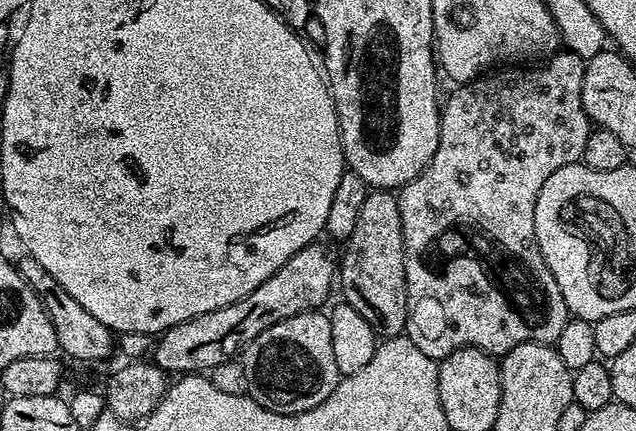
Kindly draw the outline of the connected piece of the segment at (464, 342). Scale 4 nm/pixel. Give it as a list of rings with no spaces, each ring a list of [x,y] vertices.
[[[562,49],[562,50],[561,50],[561,51],[560,51],[560,52],[557,52],[557,53],[554,53],[554,54],[553,54],[553,55],[552,55],[552,57],[550,57],[550,58],[549,58],[549,59],[548,59],[548,60],[545,60],[545,61],[542,61],[542,62],[541,62],[541,63],[540,63],[540,64],[537,64],[537,65],[541,65],[541,64],[542,64],[542,66],[537,66],[537,67],[535,67],[535,68],[534,68],[534,70],[525,70],[525,69],[529,69],[529,68],[501,68],[501,69],[498,69],[498,70],[497,70],[497,71],[496,71],[496,72],[489,72],[489,73],[486,73],[486,74],[485,74],[485,75],[484,75],[484,76],[482,76],[482,77],[480,77],[480,78],[474,78],[474,79],[473,79],[473,81],[471,81],[471,82],[466,82],[466,83],[464,83],[464,84],[461,84],[461,85],[458,85],[458,86],[457,86],[457,87],[456,87],[456,89],[454,89],[454,90],[457,90],[457,91],[455,91],[455,92],[454,92],[454,94],[453,94],[453,95],[451,95],[451,96],[450,96],[450,98],[449,98],[449,99],[448,99],[448,98],[447,98],[447,97],[446,97],[446,98],[445,98],[445,99],[444,99],[444,102],[443,102],[443,105],[442,105],[442,107],[441,107],[441,127],[440,127],[440,128],[439,128],[439,148],[435,148],[435,156],[434,156],[434,157],[433,157],[433,159],[431,159],[431,161],[429,161],[429,163],[428,163],[428,164],[427,164],[427,168],[426,168],[426,169],[425,169],[425,170],[424,170],[424,172],[422,172],[422,173],[421,173],[421,174],[420,174],[420,175],[419,175],[419,177],[417,177],[417,178],[416,178],[416,179],[415,179],[415,180],[411,180],[411,181],[410,181],[410,182],[408,182],[408,183],[407,183],[407,185],[405,185],[405,186],[402,186],[402,187],[400,187],[400,190],[399,190],[399,193],[398,193],[398,194],[397,194],[397,203],[398,203],[398,204],[399,204],[399,216],[400,216],[400,217],[401,217],[401,223],[402,223],[402,224],[403,224],[403,248],[404,248],[404,249],[405,249],[405,279],[406,279],[406,280],[407,280],[407,320],[406,320],[406,321],[405,321],[405,334],[406,334],[406,335],[407,335],[407,337],[409,337],[409,338],[410,338],[410,340],[411,340],[411,341],[413,341],[413,343],[414,343],[414,344],[415,344],[415,348],[419,348],[419,352],[423,352],[423,353],[424,353],[424,354],[426,354],[426,355],[427,355],[427,356],[431,356],[431,357],[432,357],[432,358],[434,358],[434,360],[440,360],[440,359],[443,359],[443,358],[446,358],[446,357],[447,357],[447,356],[451,356],[451,352],[455,352],[455,351],[456,351],[456,350],[462,350],[462,348],[463,348],[463,347],[464,347],[464,346],[473,346],[473,347],[474,347],[474,348],[476,348],[476,350],[484,350],[484,351],[485,351],[485,353],[486,353],[486,354],[492,354],[492,355],[494,355],[494,356],[503,356],[503,355],[505,355],[505,354],[506,354],[506,353],[507,353],[507,352],[511,352],[511,348],[515,348],[515,347],[516,347],[516,346],[518,346],[518,345],[519,345],[519,344],[527,344],[527,343],[528,343],[528,342],[543,342],[543,343],[546,343],[546,344],[553,344],[553,343],[556,343],[556,341],[557,341],[557,337],[558,337],[558,336],[559,336],[559,332],[563,332],[563,328],[564,328],[564,327],[565,327],[565,325],[566,325],[566,324],[567,324],[567,323],[569,323],[569,320],[570,320],[570,317],[571,317],[571,315],[570,315],[570,312],[569,312],[569,309],[568,309],[568,308],[567,308],[567,304],[566,304],[566,303],[565,303],[565,301],[564,301],[564,300],[563,300],[563,292],[559,292],[559,284],[555,284],[555,276],[551,276],[551,268],[547,268],[547,264],[546,264],[546,263],[545,263],[545,261],[544,261],[544,260],[543,260],[543,252],[542,252],[542,251],[541,251],[541,249],[540,249],[540,248],[539,248],[539,244],[538,244],[538,243],[537,243],[537,237],[536,237],[536,236],[535,236],[535,204],[536,204],[536,203],[537,203],[537,201],[538,201],[538,200],[539,200],[539,192],[540,192],[540,191],[541,191],[541,189],[542,189],[542,188],[543,188],[543,184],[547,184],[547,176],[551,176],[551,172],[559,172],[559,168],[563,168],[563,167],[564,167],[564,166],[572,166],[572,165],[574,165],[574,164],[577,164],[577,163],[580,163],[580,162],[581,162],[581,153],[582,153],[582,152],[583,152],[583,144],[587,144],[587,136],[588,136],[588,135],[589,135],[589,132],[590,132],[590,129],[591,129],[591,123],[590,123],[590,120],[589,120],[589,117],[587,117],[587,116],[586,116],[586,115],[585,115],[585,109],[584,109],[584,108],[583,108],[583,96],[582,96],[582,95],[581,95],[581,93],[582,93],[582,92],[583,92],[583,76],[584,76],[584,75],[585,75],[585,63],[586,63],[586,59],[583,59],[583,58],[581,58],[581,57],[579,57],[579,55],[578,55],[578,54],[572,54],[572,53],[571,53],[571,52],[570,52],[570,50],[566,50],[566,49]]]

